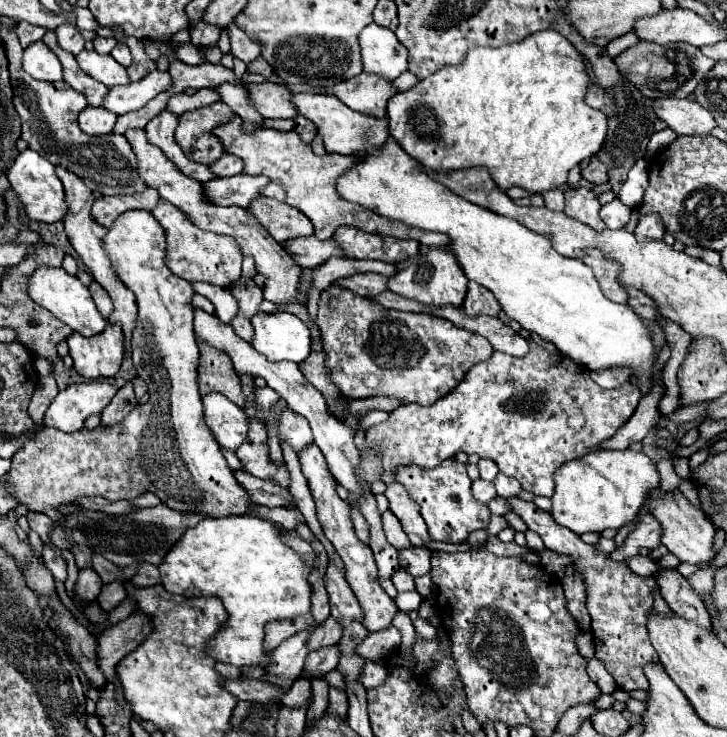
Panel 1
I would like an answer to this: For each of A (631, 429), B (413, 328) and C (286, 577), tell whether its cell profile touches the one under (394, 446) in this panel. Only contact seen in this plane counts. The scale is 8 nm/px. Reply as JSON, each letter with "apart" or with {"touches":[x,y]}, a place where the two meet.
{"A":{"touches":[622,425]},"B":{"touches":[452,389]},"C":"apart"}

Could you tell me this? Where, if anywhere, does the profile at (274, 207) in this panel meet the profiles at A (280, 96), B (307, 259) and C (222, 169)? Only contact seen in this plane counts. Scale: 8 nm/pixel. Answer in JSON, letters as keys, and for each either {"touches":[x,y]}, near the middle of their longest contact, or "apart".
{"A":"apart","B":{"touches":[297,237]},"C":"apart"}

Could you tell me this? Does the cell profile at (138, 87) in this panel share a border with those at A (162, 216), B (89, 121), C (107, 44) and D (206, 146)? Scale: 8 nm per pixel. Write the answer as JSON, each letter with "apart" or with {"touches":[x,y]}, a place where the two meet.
{"A":"apart","B":{"touches":[109,110]},"C":"apart","D":"apart"}

